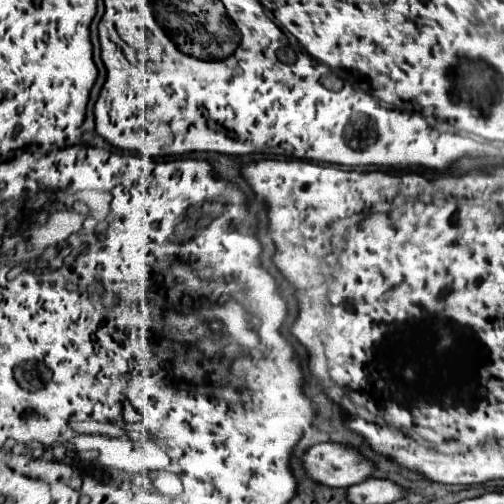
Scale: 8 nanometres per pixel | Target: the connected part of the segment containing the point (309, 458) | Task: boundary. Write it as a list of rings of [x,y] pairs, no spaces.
[[[333,442],[311,446],[301,462],[309,480],[329,488],[349,488],[367,480],[375,470],[355,448]]]

